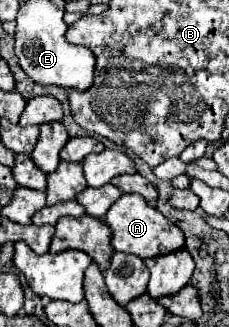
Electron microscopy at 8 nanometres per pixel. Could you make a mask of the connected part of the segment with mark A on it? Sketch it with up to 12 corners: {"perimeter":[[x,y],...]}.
{"perimeter":[[139,194],[105,214],[115,252],[155,258],[183,248],[183,232]]}

